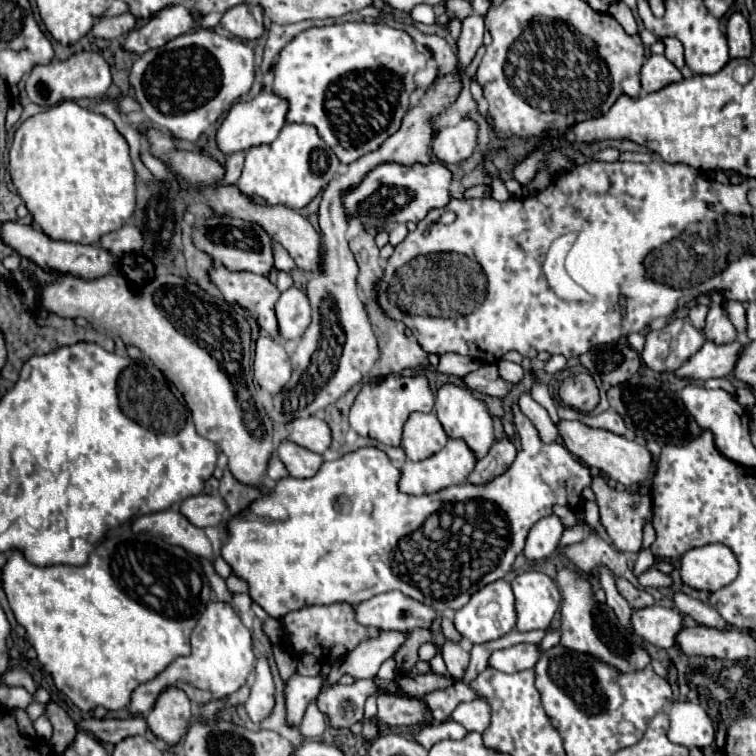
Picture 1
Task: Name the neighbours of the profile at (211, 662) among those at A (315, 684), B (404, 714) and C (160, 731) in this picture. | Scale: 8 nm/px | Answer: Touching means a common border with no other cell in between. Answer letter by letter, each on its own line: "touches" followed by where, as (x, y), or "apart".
A: apart
B: apart
C: touches (166, 687)

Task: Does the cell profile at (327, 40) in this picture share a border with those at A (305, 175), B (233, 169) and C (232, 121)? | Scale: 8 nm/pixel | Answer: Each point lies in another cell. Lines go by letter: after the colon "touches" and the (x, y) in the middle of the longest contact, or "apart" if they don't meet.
A: touches (320, 137)
B: apart
C: touches (284, 99)

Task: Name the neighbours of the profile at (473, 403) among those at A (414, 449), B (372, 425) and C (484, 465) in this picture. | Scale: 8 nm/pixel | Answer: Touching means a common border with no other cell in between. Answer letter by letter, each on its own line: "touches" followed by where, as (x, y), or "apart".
A: touches (441, 424)
B: touches (434, 402)
C: touches (487, 451)

